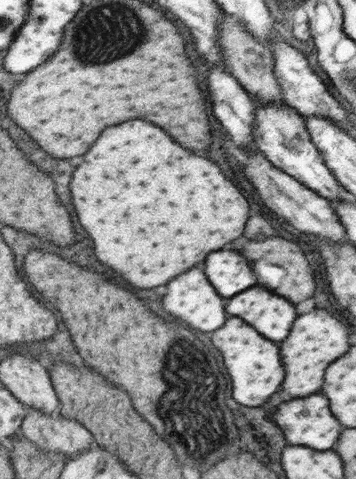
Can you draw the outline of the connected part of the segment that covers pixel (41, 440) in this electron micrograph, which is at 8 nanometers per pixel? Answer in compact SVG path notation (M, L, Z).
M36 407L29 408L21 430L44 451L64 452L70 460L88 451L95 441L95 434L85 423L64 417L60 411L46 413Z

